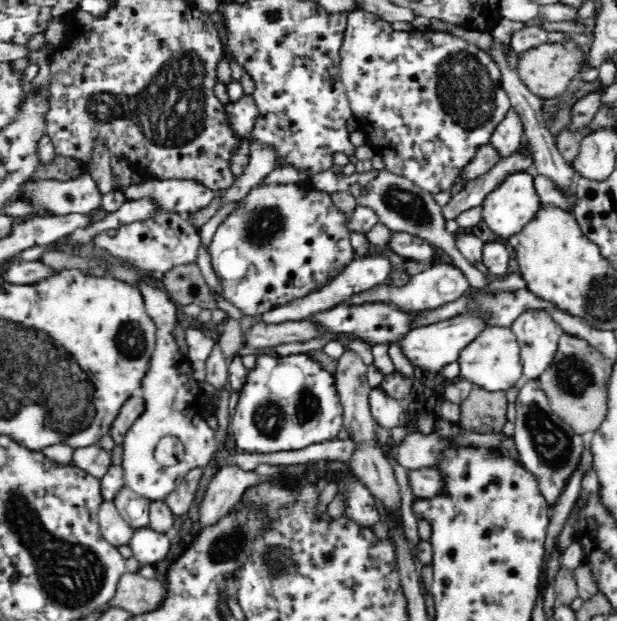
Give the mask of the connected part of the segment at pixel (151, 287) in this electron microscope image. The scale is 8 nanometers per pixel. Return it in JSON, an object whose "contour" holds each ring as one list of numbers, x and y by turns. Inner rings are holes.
{"contour":[[144,278,134,287,141,291,144,309,156,326,156,341,147,374,138,391,142,399,146,400,146,411,143,411,126,433,122,444,124,452,121,467,125,474,125,485,140,495,140,498,152,503,165,501,192,469,204,468,212,461,219,451,219,443,217,433,204,419,208,405,204,402,204,391,193,375,188,356,184,355,174,335,180,323,181,306,172,301,168,292,154,281],[166,436,177,437,184,446,184,459,172,467,163,467,154,457,158,442]]}

